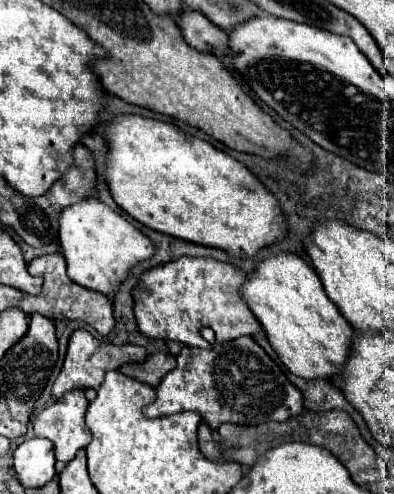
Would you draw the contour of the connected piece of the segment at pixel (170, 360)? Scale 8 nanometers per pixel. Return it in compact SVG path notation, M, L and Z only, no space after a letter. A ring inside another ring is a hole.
M154 353L144 363L126 363L120 367L120 373L138 379L142 383L148 383L150 387L158 387L162 377L176 367L176 357L170 353Z

